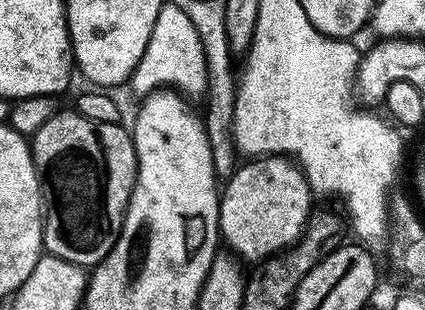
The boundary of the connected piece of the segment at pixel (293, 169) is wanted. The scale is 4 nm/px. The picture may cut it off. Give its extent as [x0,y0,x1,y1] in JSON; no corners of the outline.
[220,154,314,262]

